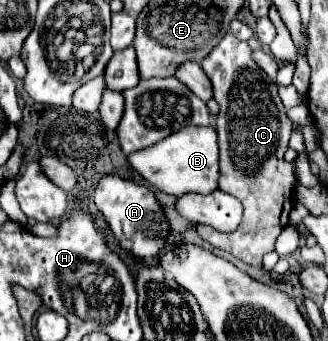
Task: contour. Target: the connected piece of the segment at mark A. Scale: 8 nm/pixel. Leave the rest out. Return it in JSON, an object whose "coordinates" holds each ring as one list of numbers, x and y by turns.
{"coordinates":[[103,175,95,189,95,205,107,219,107,225,123,251,129,255,137,259,157,259,165,251,165,239,171,231,169,219,165,217,155,193,145,185,137,185,131,179,121,179,119,175]]}

